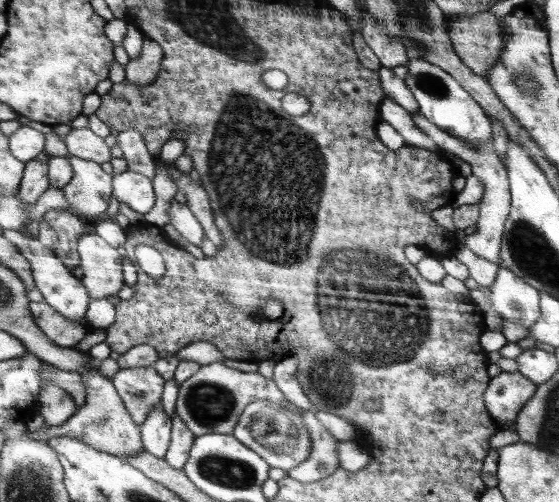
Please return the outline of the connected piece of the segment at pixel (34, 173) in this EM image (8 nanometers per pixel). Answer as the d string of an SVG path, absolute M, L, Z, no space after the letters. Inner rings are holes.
M47 155L45 161L32 159L28 162L20 191L21 199L23 199L23 203L27 204L27 207L37 204L41 196L52 186L49 170L50 160L53 158L53 155Z

